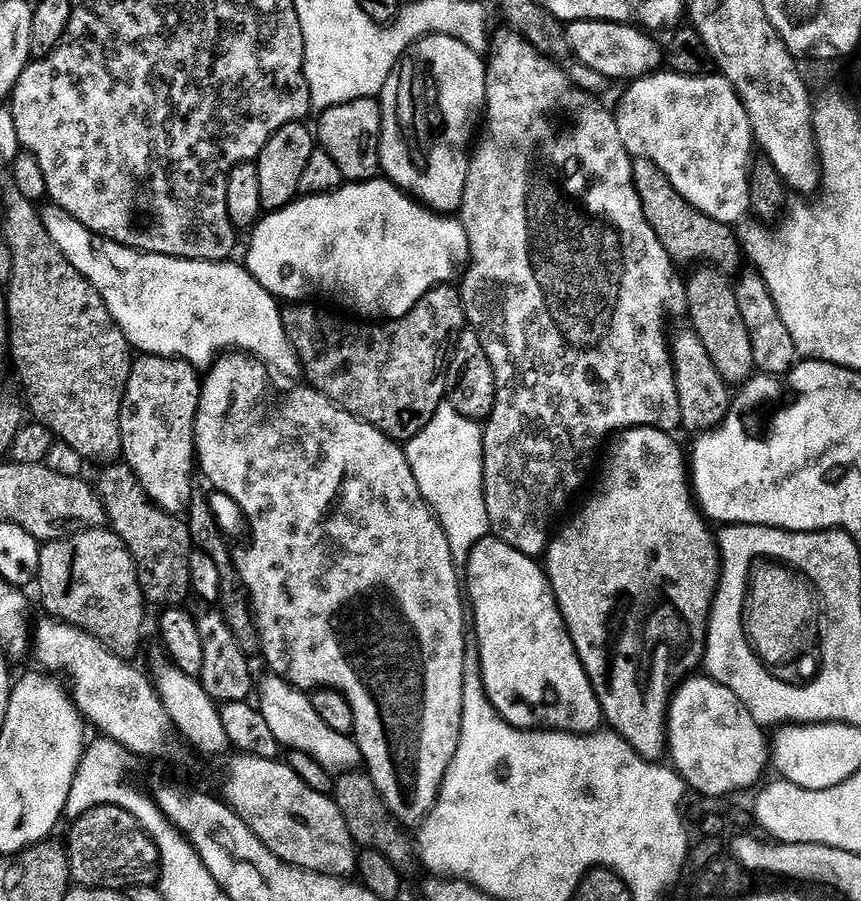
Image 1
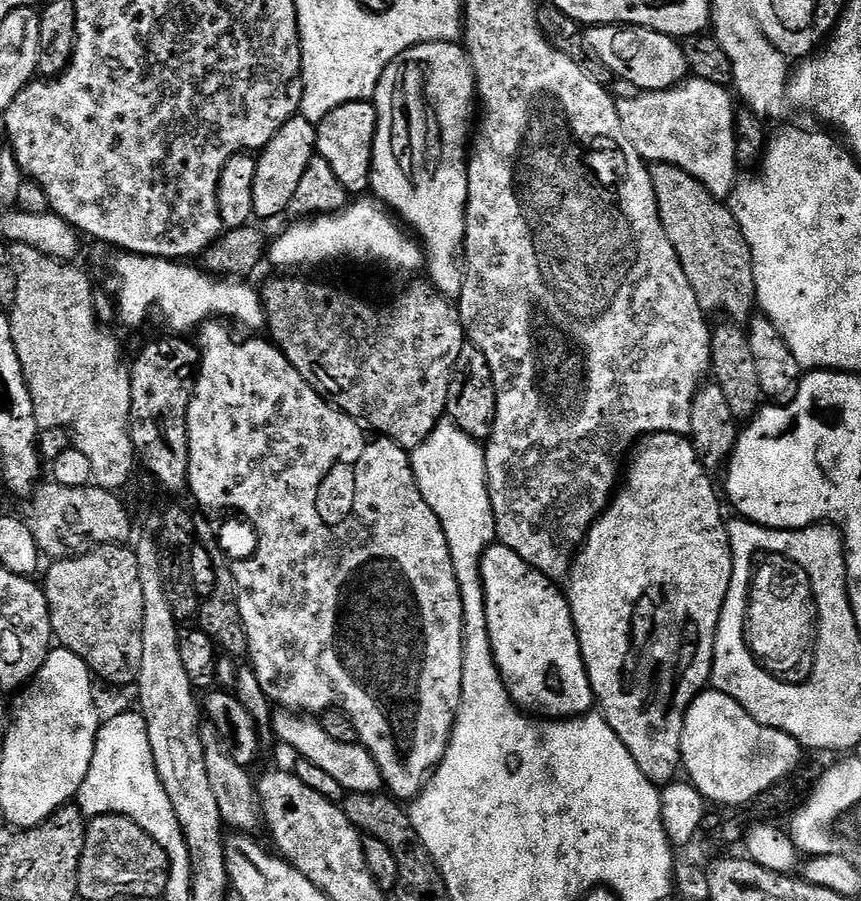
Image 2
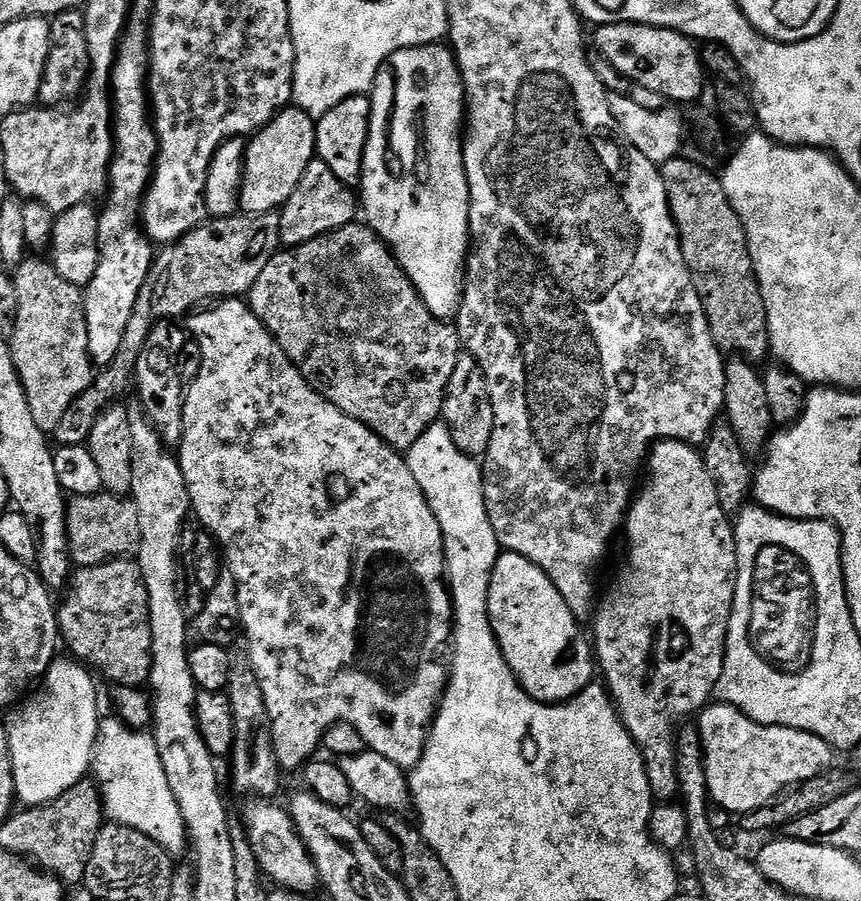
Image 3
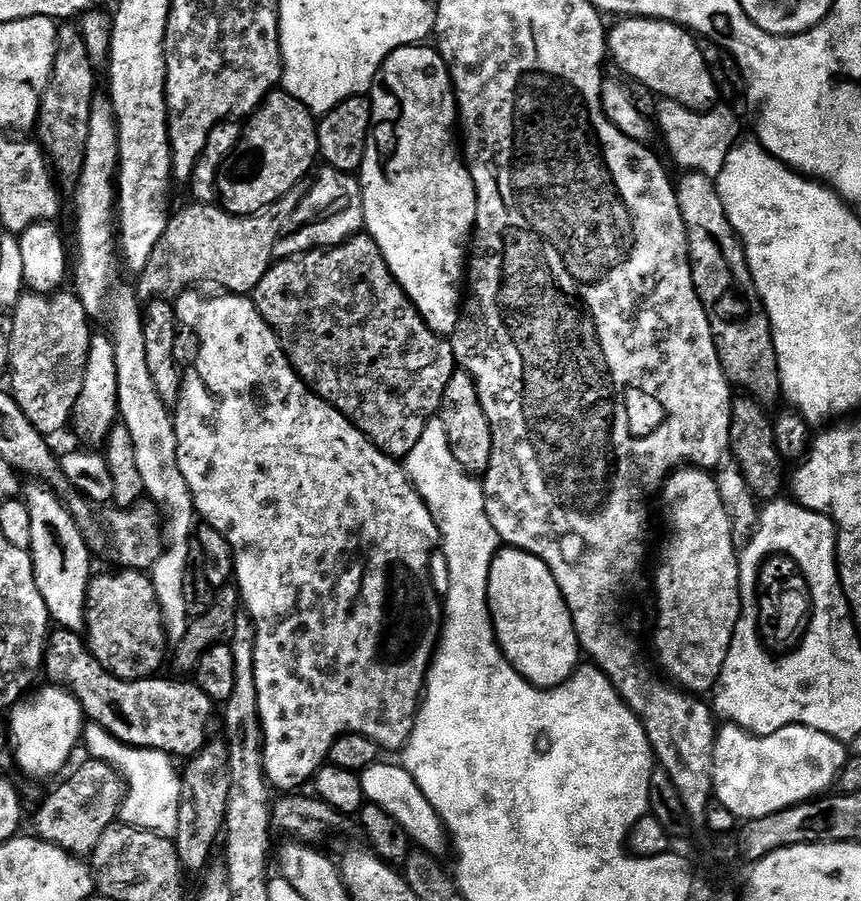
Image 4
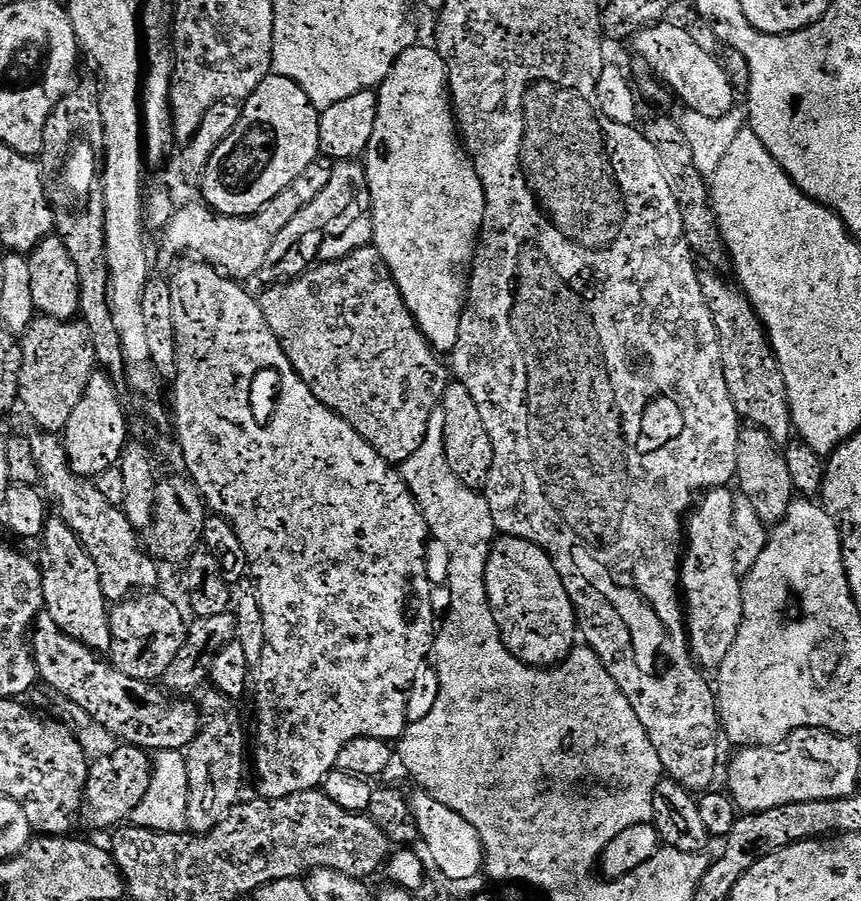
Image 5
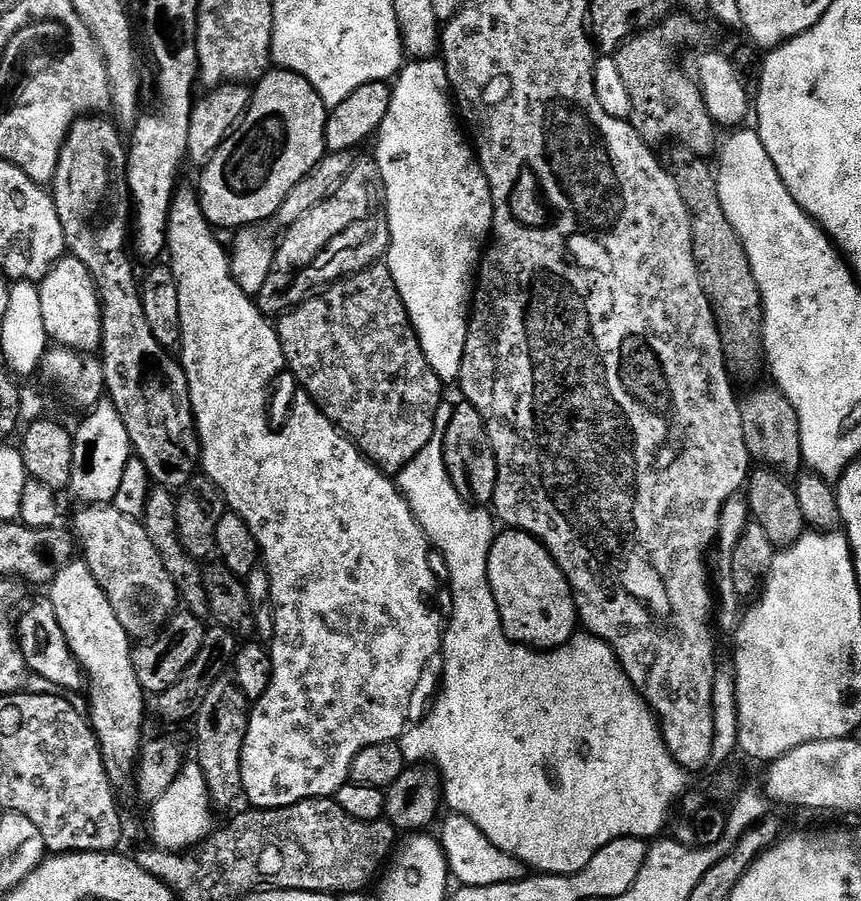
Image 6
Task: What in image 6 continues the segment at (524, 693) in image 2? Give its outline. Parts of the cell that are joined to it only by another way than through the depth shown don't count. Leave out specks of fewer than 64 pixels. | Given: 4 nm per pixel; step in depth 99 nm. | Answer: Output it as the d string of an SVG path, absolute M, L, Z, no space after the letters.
M504 530L492 542L488 581L498 602L504 632L515 642L533 650L561 648L578 628L576 598L554 558L529 532Z

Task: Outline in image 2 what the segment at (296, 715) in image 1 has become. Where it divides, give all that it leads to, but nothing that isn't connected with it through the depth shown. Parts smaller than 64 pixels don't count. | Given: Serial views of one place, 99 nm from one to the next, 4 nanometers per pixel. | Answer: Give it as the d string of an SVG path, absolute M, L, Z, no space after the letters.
M280 710L272 717L272 731L275 739L280 740L288 748L293 748L295 754L301 760L314 762L314 766L326 770L337 780L338 786L344 788L345 793L361 792L370 794L371 792L380 792L384 788L384 779L382 770L378 770L378 762L366 751L363 744L347 744L346 742L337 742L322 730L319 719L316 718L297 718L287 711Z

